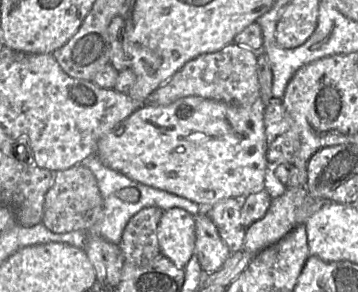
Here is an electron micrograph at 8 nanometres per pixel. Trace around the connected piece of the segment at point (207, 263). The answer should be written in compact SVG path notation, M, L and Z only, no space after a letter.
M201 211L194 218L194 254L204 274L214 273L223 266L231 253L220 239L218 228L207 215L207 211Z

